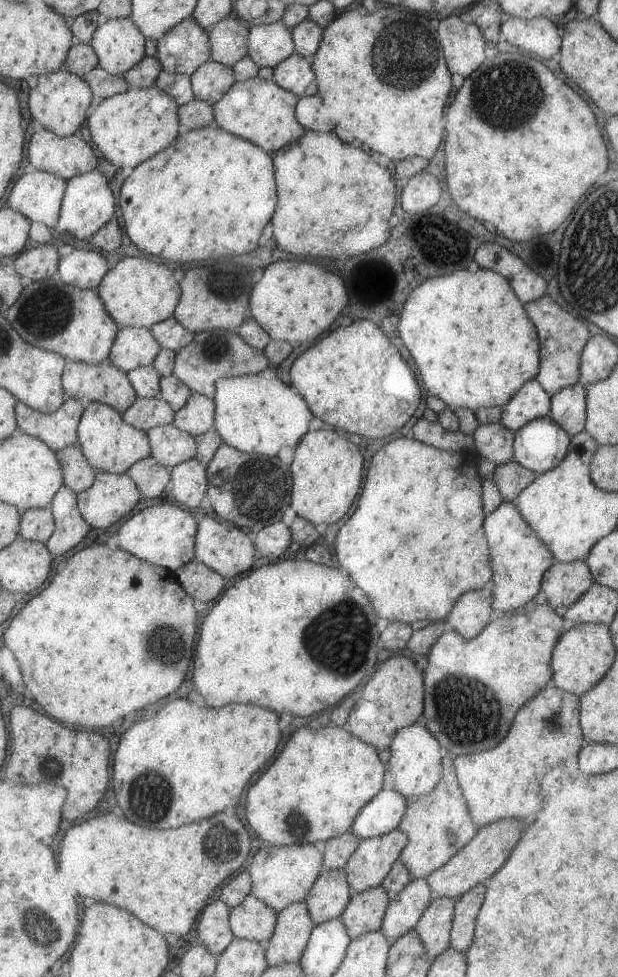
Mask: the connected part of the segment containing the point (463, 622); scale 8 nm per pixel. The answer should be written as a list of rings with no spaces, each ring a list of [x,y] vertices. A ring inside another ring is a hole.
[[[491,586],[467,592],[446,622],[466,639],[477,638],[492,622],[494,591]]]

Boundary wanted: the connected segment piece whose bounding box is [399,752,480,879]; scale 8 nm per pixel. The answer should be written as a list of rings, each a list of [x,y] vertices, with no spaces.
[[[447,752],[444,758],[444,775],[437,788],[427,796],[411,800],[408,811],[399,825],[410,838],[400,858],[411,871],[413,879],[427,878],[439,867],[446,865],[471,842],[480,831],[470,811],[466,795],[456,773],[455,758]]]

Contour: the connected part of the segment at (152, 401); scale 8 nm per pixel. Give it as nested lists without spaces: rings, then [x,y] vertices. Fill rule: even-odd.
[[[138,397],[135,404],[122,415],[129,426],[148,432],[159,425],[173,425],[177,412],[164,398]]]

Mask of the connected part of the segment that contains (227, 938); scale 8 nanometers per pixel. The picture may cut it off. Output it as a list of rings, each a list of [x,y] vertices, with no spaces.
[[[218,899],[206,906],[198,922],[201,944],[218,956],[237,938],[231,926],[231,913],[230,906]]]

